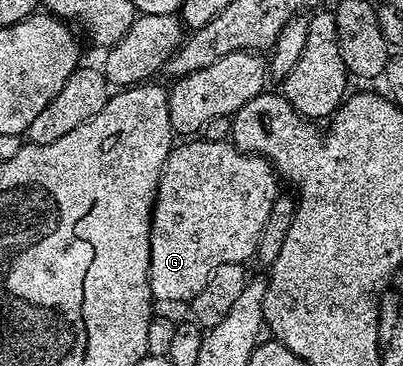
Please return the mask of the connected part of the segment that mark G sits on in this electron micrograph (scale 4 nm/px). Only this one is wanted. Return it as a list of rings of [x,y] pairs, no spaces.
[[[200,139],[177,143],[160,175],[148,267],[148,285],[156,302],[190,302],[218,266],[251,261],[278,195],[278,173],[265,156],[241,152],[227,139]]]

